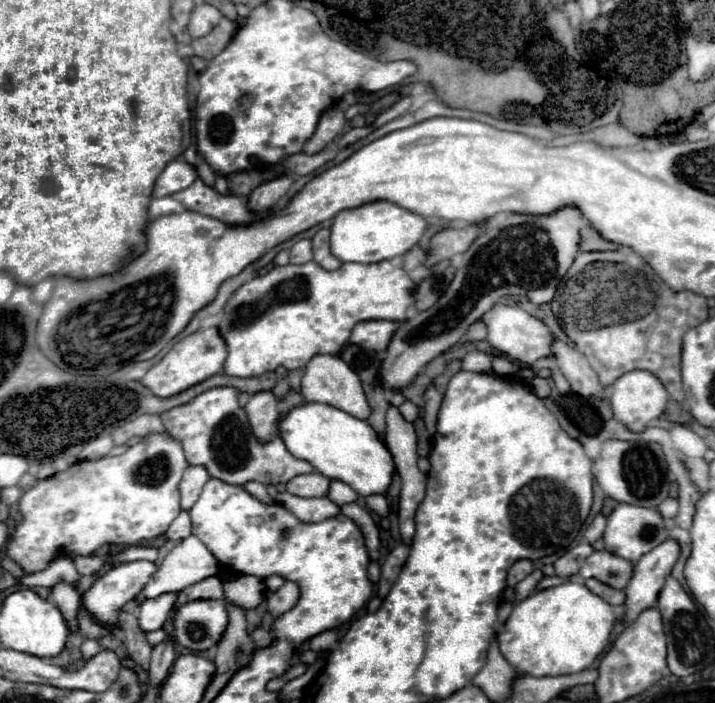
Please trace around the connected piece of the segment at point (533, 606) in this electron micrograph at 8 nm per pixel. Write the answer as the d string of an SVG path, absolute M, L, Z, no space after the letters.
M567 581L557 587L537 591L517 601L503 631L497 635L503 657L527 675L569 675L593 665L605 651L613 623L615 607L593 595L581 581Z

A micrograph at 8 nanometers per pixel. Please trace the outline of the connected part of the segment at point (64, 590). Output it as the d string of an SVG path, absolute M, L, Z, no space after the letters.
M59 581L57 585L53 585L53 591L51 591L51 595L49 595L49 601L55 603L55 605L61 609L61 613L63 613L63 617L65 617L69 629L75 631L75 629L77 629L75 615L77 615L77 611L79 611L79 593L77 593L77 589L71 587L71 585L65 583L65 581Z

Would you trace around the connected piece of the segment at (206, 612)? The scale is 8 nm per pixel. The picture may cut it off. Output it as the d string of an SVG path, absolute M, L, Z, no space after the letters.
M197 599L179 605L173 615L175 641L191 651L213 647L227 627L223 599Z

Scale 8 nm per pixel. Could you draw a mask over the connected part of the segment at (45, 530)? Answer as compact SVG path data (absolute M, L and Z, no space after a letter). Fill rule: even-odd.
M151 433L141 437L123 455L79 461L49 479L41 479L29 491L25 491L19 501L23 519L7 543L7 555L17 561L27 573L37 573L45 569L59 551L67 555L89 555L103 543L135 545L139 541L155 539L169 529L181 511L179 481L187 467L189 463L185 459L183 447L175 437L167 433ZM65 513L73 513L73 517L67 519Z

